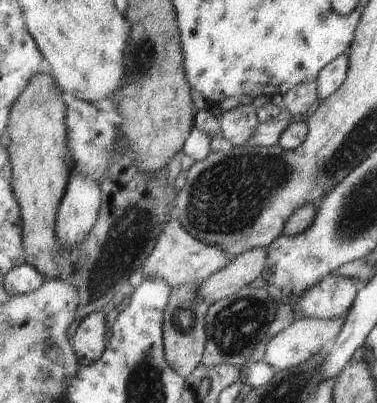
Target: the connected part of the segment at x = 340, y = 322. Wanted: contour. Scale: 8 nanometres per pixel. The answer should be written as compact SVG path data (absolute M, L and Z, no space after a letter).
M296 316L292 324L273 337L265 348L265 357L267 363L270 363L277 371L297 367L305 363L307 359L317 356L317 353L323 349L327 341L337 339L343 331L347 316L339 316L335 319L317 319Z

